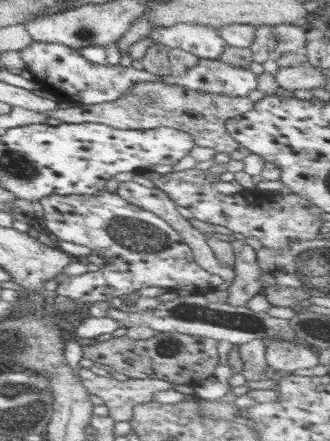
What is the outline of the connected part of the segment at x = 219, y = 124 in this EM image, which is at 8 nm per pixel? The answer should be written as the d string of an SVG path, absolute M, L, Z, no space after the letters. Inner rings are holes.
M165 80L162 85L164 86L137 88L138 93L140 91L150 91L150 93L140 93L140 95L132 93L132 90L130 93L126 91L116 101L100 103L100 105L84 105L84 111L82 111L82 107L56 108L50 113L46 112L43 117L52 117L52 119L58 119L62 123L82 123L82 121L84 123L104 123L104 125L114 127L114 129L154 129L164 125L164 127L178 131L189 132L195 145L210 147L216 153L231 153L239 146L239 143L231 135L228 135L226 123L236 116L242 116L244 112L251 111L254 103L248 96L236 97L191 90L183 87L183 85L180 87L179 80ZM164 83L170 83L170 85ZM152 91L161 92L152 93Z

